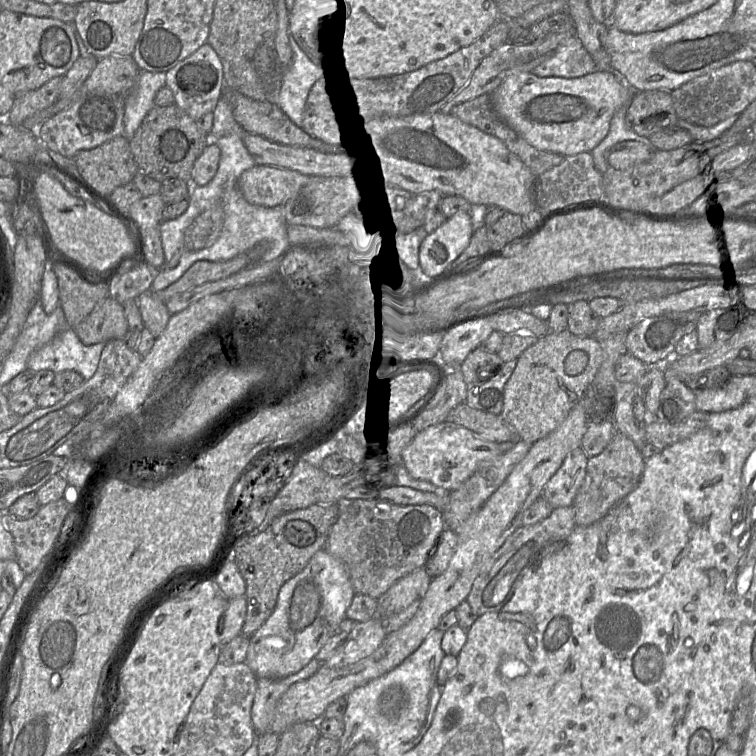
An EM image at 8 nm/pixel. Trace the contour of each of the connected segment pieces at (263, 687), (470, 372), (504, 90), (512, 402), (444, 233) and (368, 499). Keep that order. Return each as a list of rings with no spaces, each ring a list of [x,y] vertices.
[[[313,658],[298,672],[283,678],[257,678],[257,685],[251,708],[251,722],[256,735],[269,732],[277,704],[288,688],[301,680],[317,673],[321,664]]]
[[[481,345],[471,351],[458,368],[466,384],[474,385],[493,376],[501,364],[502,359],[496,353],[488,351]]]
[[[595,70],[578,78],[513,73],[491,93],[497,116],[534,148],[573,156],[593,150],[606,136],[615,112],[634,92],[615,72]]]
[[[567,329],[559,333],[553,333],[549,331],[547,334],[538,337],[537,341],[528,348],[526,348],[514,361],[515,368],[513,369],[513,372],[511,373],[509,379],[504,386],[503,407],[500,416],[513,429],[515,433],[515,439],[521,439],[529,445],[532,445],[534,442],[544,438],[553,430],[555,430],[563,422],[574,404],[579,401],[579,399],[584,395],[587,388],[592,383],[603,361],[603,349],[601,347],[601,344],[594,337],[576,336]]]
[[[459,211],[426,236],[422,249],[425,278],[439,274],[450,266],[468,246],[471,234],[469,215],[466,211]]]
[[[367,495],[342,497],[337,506],[338,518],[329,531],[324,549],[347,567],[354,593],[374,599],[380,597],[403,576],[424,567],[438,536],[446,527],[441,511],[429,504],[400,505],[375,495]]]

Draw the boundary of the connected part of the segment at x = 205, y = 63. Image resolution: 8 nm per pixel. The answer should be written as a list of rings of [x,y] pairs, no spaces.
[[[207,43],[165,74],[165,86],[173,93],[174,103],[195,121],[207,113],[213,113],[219,99],[223,96],[225,82],[222,63],[213,48]]]

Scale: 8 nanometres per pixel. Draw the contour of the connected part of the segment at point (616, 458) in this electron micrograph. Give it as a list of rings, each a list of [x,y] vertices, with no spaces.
[[[616,431],[611,442],[598,455],[587,460],[586,475],[572,507],[576,526],[590,526],[602,519],[619,501],[639,484],[645,467],[640,450],[625,435]]]

